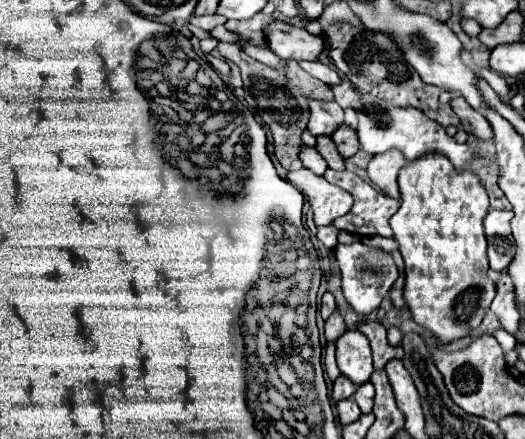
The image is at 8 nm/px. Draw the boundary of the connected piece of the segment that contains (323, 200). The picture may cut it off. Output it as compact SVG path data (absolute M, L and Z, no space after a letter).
M307 168L297 170L297 172L289 172L287 180L299 192L305 192L305 196L315 212L317 226L331 224L335 218L345 216L353 206L353 198L349 196L349 192L345 192L339 186L329 184L323 176L317 176Z

